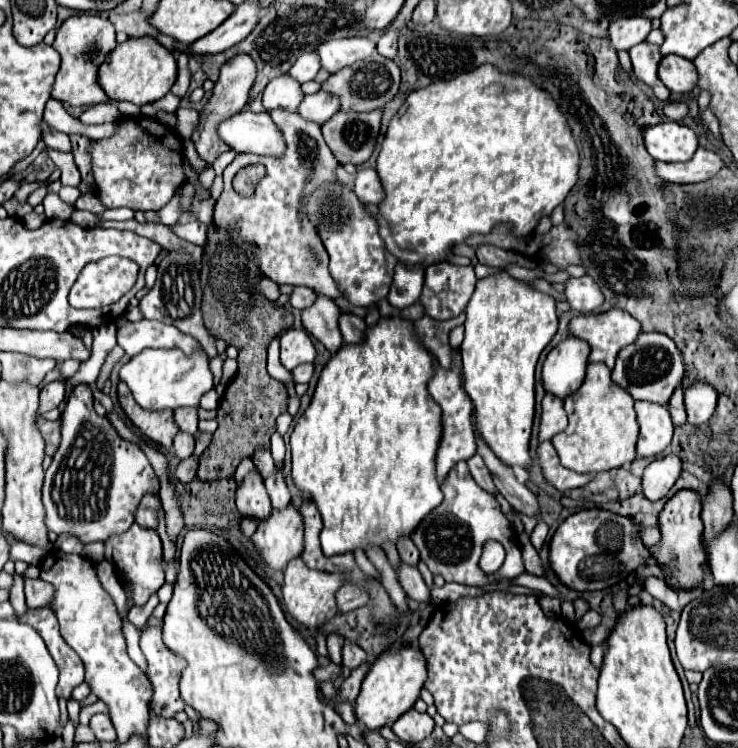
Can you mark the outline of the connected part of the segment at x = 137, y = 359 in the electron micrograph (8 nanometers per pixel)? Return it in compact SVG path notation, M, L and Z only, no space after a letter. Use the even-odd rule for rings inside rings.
M180 348L170 350L142 350L138 356L134 356L128 364L120 370L120 380L124 380L134 400L146 408L146 410L162 410L162 408L182 408L182 406L194 406L200 402L202 394L214 388L212 384L212 372L208 366L210 358L206 352L194 352L192 356L186 356Z

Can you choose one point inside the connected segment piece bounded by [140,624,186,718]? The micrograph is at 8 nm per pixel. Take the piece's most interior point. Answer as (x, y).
(165, 668)

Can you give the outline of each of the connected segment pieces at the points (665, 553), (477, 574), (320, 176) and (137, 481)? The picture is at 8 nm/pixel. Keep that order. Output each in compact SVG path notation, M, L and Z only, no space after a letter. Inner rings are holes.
M680 490L676 492L660 512L660 542L650 546L650 554L660 566L664 580L670 588L682 592L692 590L704 580L704 566L706 566L706 548L702 540L702 522L700 522L700 510L702 510L702 496L692 490Z
M458 462L442 482L444 486L444 500L440 506L436 506L414 530L414 544L420 550L420 558L426 562L432 574L442 574L446 582L458 582L458 584L468 584L468 586L482 586L500 578L516 578L524 572L522 564L522 554L520 554L520 542L518 534L510 526L508 518L502 514L500 504L496 498L482 490L474 478L468 472L466 462ZM486 540L498 540L504 550L506 550L506 560L502 568L486 576L478 568L478 560L482 554L482 546Z
M282 108L272 112L272 120L282 128L286 138L286 152L280 158L270 156L256 156L256 154L240 154L226 170L224 170L224 190L216 200L214 208L214 222L222 228L238 230L240 236L248 242L256 244L256 254L260 260L260 270L264 276L278 284L292 284L292 286L306 286L320 296L338 298L340 288L328 272L328 254L306 220L302 212L302 200L310 188L324 184L326 180L334 180L338 160L330 152L324 142L320 124L302 120L298 112L286 112ZM248 164L264 164L266 176L256 186L256 194L252 198L244 198L234 192L232 180L236 172Z
M78 384L70 392L66 408L60 416L62 440L52 456L50 468L46 470L42 490L48 530L56 534L74 534L82 542L105 541L112 534L126 532L134 524L142 492L146 496L160 490L158 476L146 460L146 454L136 444L122 440L108 418L94 412L93 404L93 393L86 384ZM84 444L106 446L84 448Z

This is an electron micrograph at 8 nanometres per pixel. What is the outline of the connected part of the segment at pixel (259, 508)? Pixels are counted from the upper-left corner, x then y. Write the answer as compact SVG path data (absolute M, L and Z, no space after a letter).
M258 470L248 472L242 484L236 490L236 506L242 512L242 516L254 516L258 520L264 520L266 514L270 514L272 504L268 490L264 486L264 480Z

